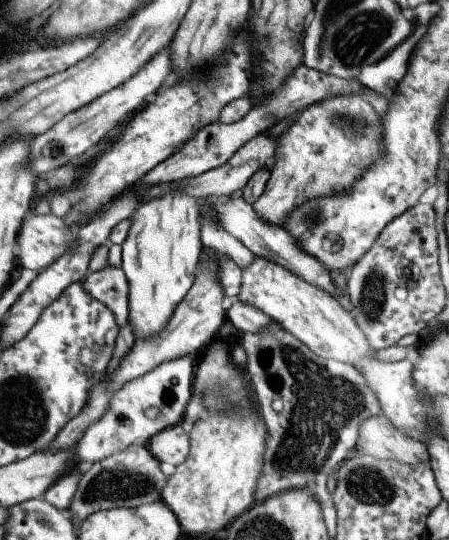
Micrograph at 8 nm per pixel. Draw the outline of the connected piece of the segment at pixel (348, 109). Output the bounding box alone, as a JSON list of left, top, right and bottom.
[253,96,386,227]

